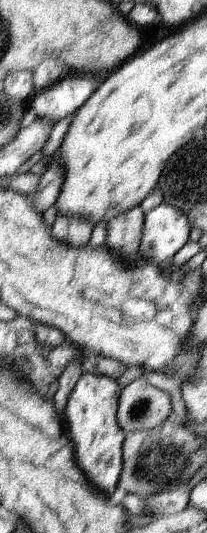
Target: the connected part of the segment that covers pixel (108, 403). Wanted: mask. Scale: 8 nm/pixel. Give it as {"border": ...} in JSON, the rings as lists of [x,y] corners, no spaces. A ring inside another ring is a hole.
{"border":[[[86,373],[74,385],[64,410],[68,434],[76,446],[76,464],[86,474],[88,482],[92,482],[92,486],[96,486],[106,496],[116,490],[116,482],[123,468],[123,446],[127,434],[116,418],[121,391],[117,380]]]}

